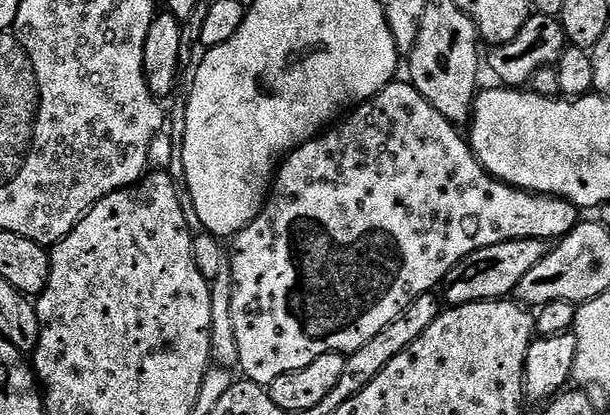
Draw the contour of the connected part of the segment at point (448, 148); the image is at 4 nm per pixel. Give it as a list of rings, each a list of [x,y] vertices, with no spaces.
[[[392,80],[368,102],[360,102],[342,121],[335,124],[340,126],[332,125],[326,132],[310,138],[304,146],[291,151],[283,159],[273,179],[263,210],[240,234],[234,235],[230,243],[232,246],[229,246],[232,260],[233,331],[239,353],[237,366],[239,370],[243,369],[242,377],[246,381],[266,388],[273,384],[273,380],[277,380],[277,376],[285,376],[285,372],[297,372],[313,364],[317,356],[333,353],[346,356],[361,348],[361,344],[369,344],[369,340],[373,340],[377,332],[396,322],[409,308],[409,304],[413,304],[413,300],[417,300],[422,294],[432,293],[446,279],[447,273],[458,262],[465,260],[465,256],[481,248],[518,238],[558,240],[564,238],[581,221],[580,207],[574,206],[572,202],[554,198],[551,194],[532,194],[530,190],[519,190],[488,174],[472,152],[468,139],[459,135],[462,133],[452,122],[445,120],[445,116],[441,116],[441,112],[437,112],[437,108],[433,108],[433,104],[429,104],[429,100],[425,100],[425,96],[421,96],[421,92],[417,92],[410,81],[399,81]]]

